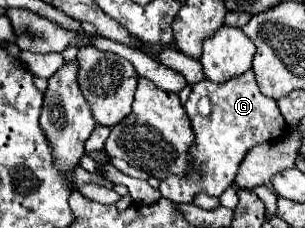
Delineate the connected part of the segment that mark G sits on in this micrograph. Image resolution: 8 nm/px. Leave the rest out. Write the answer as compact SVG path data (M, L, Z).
M252 70L234 76L224 84L214 84L210 80L194 84L184 110L194 130L194 144L188 150L194 168L186 176L164 178L158 188L164 198L176 204L194 202L194 196L200 192L208 196L220 196L232 184L238 164L252 146L276 140L286 134L286 122L276 100L266 98L258 90Z

